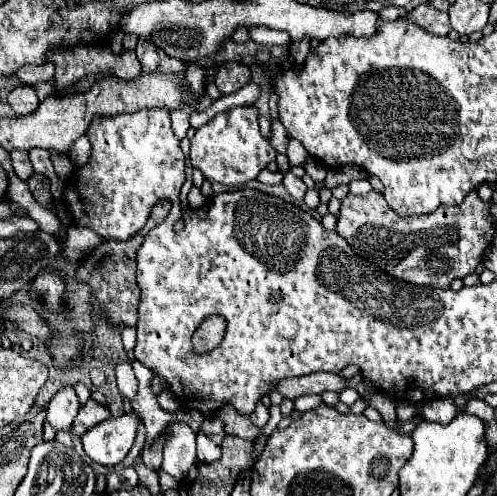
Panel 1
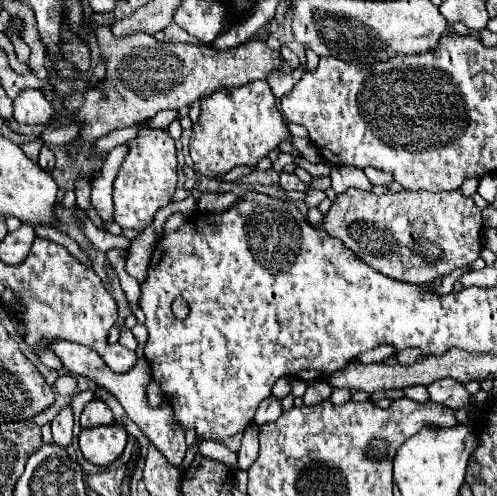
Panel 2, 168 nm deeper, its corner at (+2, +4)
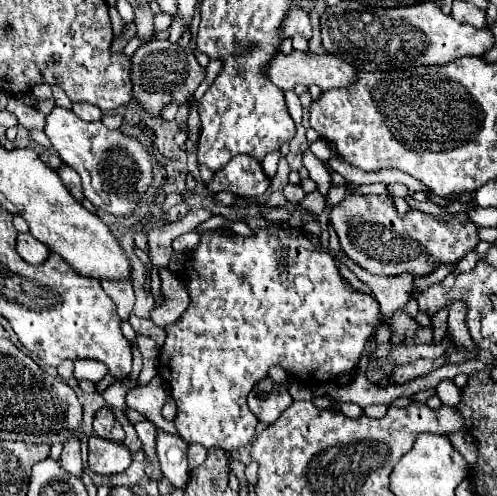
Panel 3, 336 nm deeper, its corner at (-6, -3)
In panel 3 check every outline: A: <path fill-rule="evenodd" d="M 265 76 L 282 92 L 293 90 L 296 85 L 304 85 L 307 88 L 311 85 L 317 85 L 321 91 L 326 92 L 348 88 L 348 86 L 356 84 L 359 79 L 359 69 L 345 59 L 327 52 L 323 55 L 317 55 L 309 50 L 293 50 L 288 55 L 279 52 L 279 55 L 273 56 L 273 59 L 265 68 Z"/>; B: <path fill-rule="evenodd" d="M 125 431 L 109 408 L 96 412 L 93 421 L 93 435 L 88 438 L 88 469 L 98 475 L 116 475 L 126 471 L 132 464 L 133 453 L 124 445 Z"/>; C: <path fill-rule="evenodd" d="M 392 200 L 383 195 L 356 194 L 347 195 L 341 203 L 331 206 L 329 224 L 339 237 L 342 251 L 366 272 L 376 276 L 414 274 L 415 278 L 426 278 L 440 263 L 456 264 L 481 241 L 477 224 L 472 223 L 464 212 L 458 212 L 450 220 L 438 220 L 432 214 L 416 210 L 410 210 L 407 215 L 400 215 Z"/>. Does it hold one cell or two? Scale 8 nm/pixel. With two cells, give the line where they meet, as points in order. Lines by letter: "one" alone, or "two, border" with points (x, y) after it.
A: one
B: two, border (93, 435), (96, 434), (122, 444)
C: one

